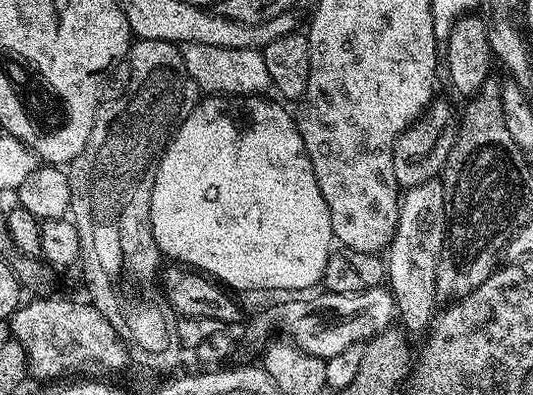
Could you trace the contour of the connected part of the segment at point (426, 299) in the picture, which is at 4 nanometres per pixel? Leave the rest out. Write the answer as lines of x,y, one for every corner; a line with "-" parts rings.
442,180
426,181
406,190
399,202
399,222
395,234
385,250
385,281
395,297
398,320
408,334
426,334
437,316
437,263
446,234
445,191

